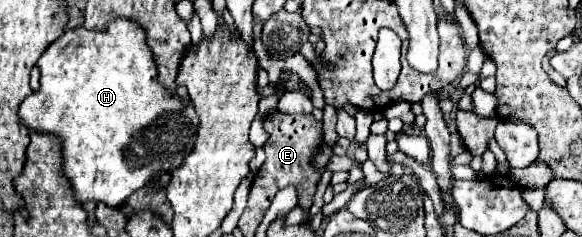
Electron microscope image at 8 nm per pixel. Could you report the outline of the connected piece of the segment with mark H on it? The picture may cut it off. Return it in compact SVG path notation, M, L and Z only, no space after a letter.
M114 20L106 32L74 28L52 42L38 60L40 90L30 94L18 110L20 124L30 130L42 130L60 138L62 172L70 182L76 202L97 200L118 207L132 192L146 186L158 172L170 172L180 166L184 152L192 150L196 136L196 114L192 104L184 106L178 96L166 92L156 80L156 64L146 46L140 26L130 20Z

